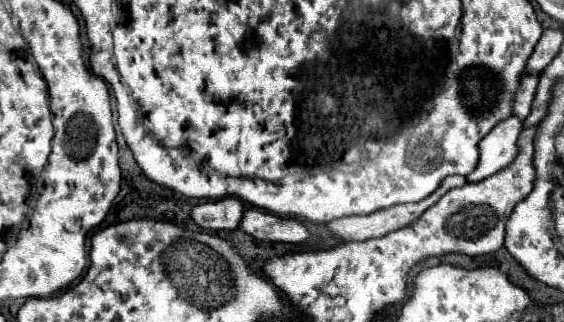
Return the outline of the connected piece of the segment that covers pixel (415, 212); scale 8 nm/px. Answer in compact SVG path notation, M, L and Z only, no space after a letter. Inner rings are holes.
M452 175L452 177L446 177L440 187L430 193L424 201L418 201L418 203L408 203L408 205L392 205L388 209L380 209L372 215L352 215L352 217L342 217L342 219L336 219L336 221L330 221L326 227L332 235L336 235L340 241L368 241L368 239L376 239L376 237L384 237L386 233L394 231L394 229L400 229L412 221L416 221L428 207L432 207L446 191L454 189L454 187L462 187L466 183L466 177L458 177L458 175Z

